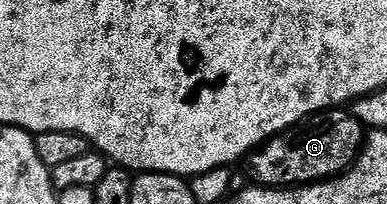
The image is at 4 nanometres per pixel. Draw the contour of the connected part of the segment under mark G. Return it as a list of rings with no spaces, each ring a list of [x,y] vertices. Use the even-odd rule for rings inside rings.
[[[345,108],[324,110],[321,114],[314,114],[305,119],[292,130],[277,134],[270,142],[266,142],[256,152],[249,155],[247,165],[252,181],[258,186],[270,188],[288,188],[290,186],[308,186],[311,182],[323,182],[327,178],[335,178],[345,173],[361,155],[361,148],[365,145],[367,131],[355,115]]]

